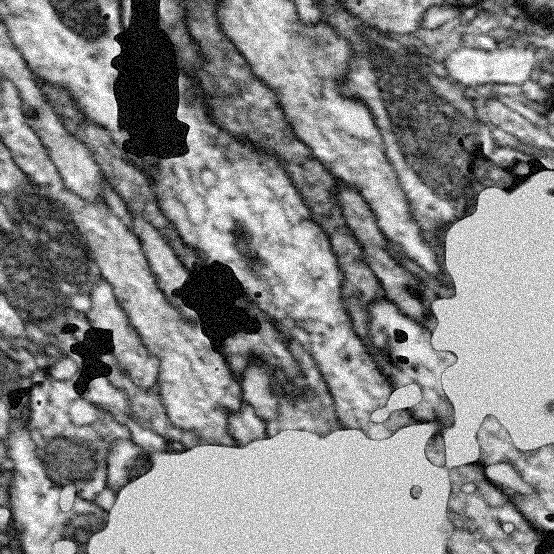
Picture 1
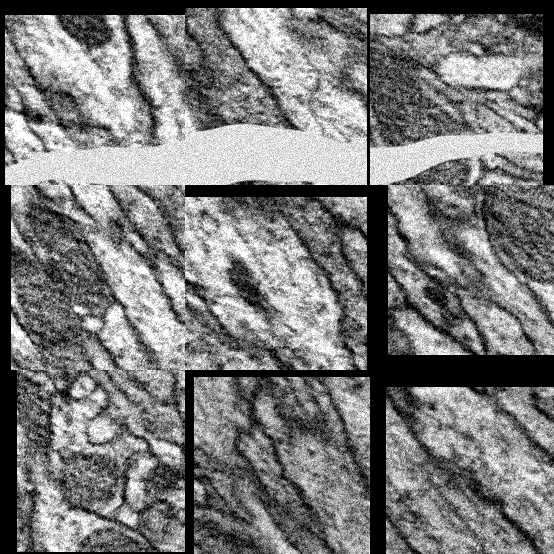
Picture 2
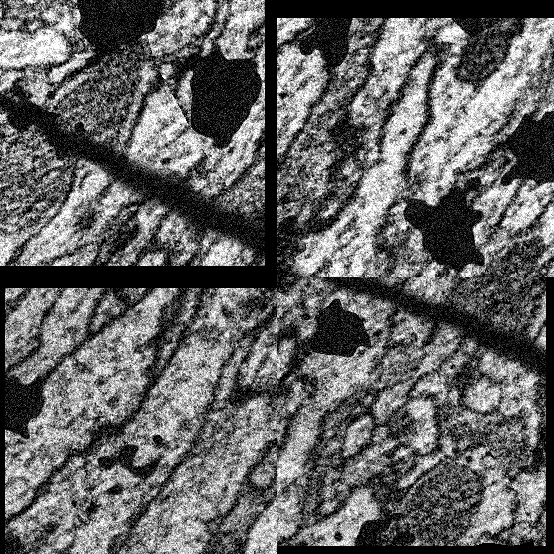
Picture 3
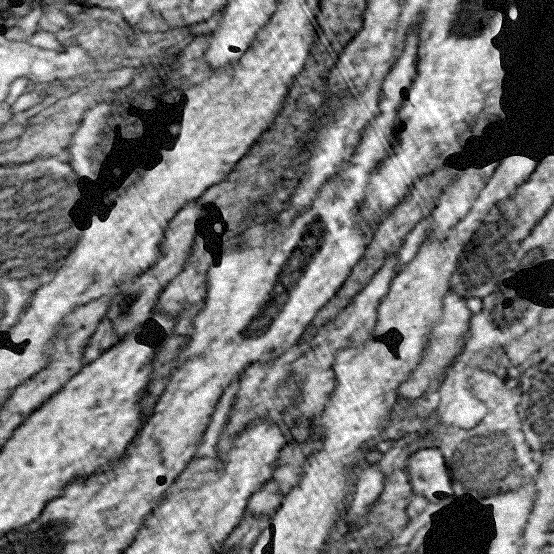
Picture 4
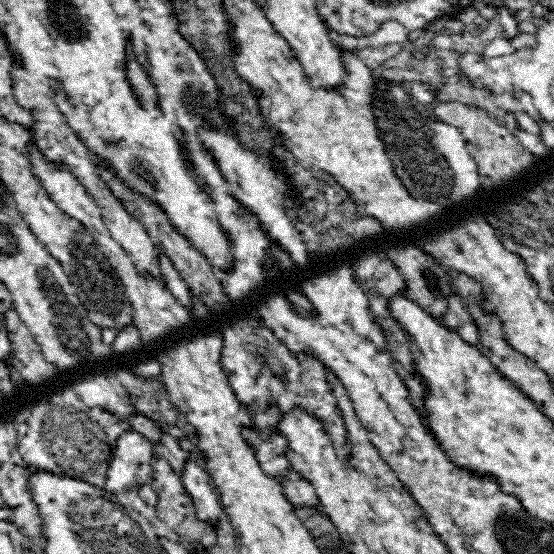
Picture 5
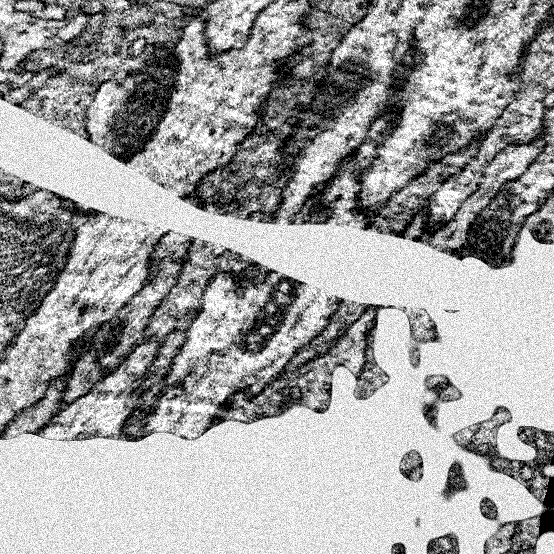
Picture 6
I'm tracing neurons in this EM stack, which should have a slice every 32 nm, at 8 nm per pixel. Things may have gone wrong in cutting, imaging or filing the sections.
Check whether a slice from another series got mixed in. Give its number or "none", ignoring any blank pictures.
none

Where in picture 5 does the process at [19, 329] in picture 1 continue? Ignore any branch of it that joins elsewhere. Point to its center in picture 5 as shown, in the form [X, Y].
[33, 365]

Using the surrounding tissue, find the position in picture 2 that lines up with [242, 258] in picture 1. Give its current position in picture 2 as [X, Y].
[241, 293]

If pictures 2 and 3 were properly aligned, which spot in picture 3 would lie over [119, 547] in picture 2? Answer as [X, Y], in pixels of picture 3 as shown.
[440, 488]

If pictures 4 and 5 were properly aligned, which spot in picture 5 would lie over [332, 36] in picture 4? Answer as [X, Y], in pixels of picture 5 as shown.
[208, 41]

